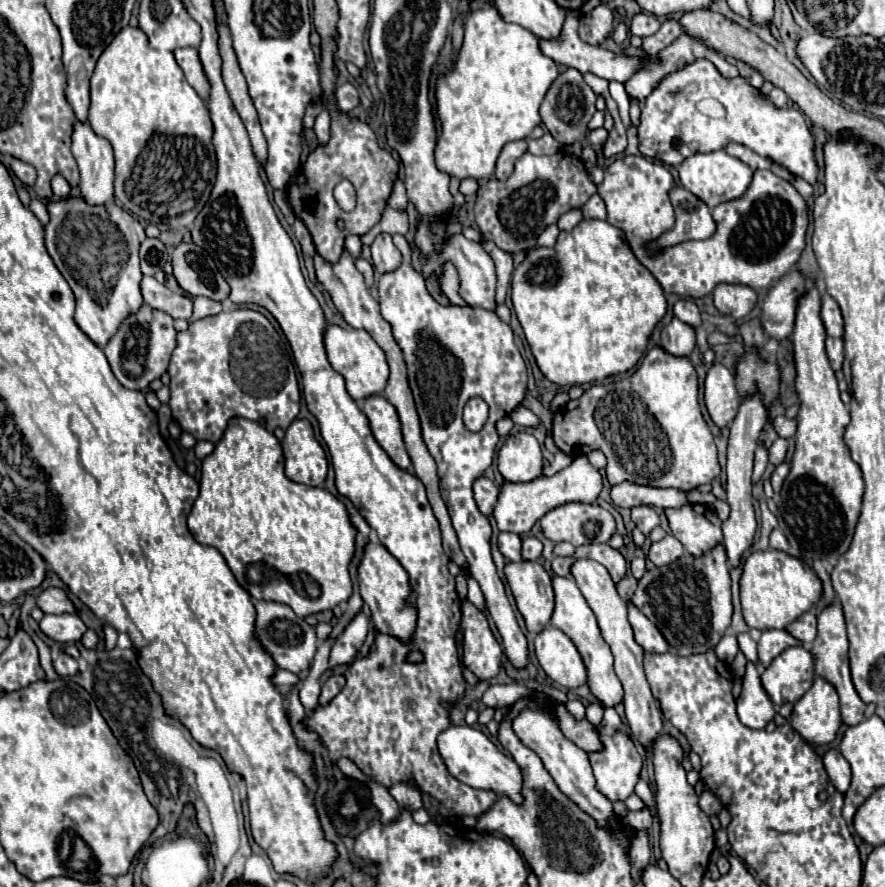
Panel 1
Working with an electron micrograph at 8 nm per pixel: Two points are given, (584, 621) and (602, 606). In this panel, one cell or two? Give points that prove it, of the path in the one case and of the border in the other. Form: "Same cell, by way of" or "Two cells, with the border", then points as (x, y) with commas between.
Two cells, with the border (571, 577), (574, 578), (580, 593), (584, 596), (586, 603), (588, 603), (593, 614), (596, 616), (602, 637), (612, 650), (614, 667)

